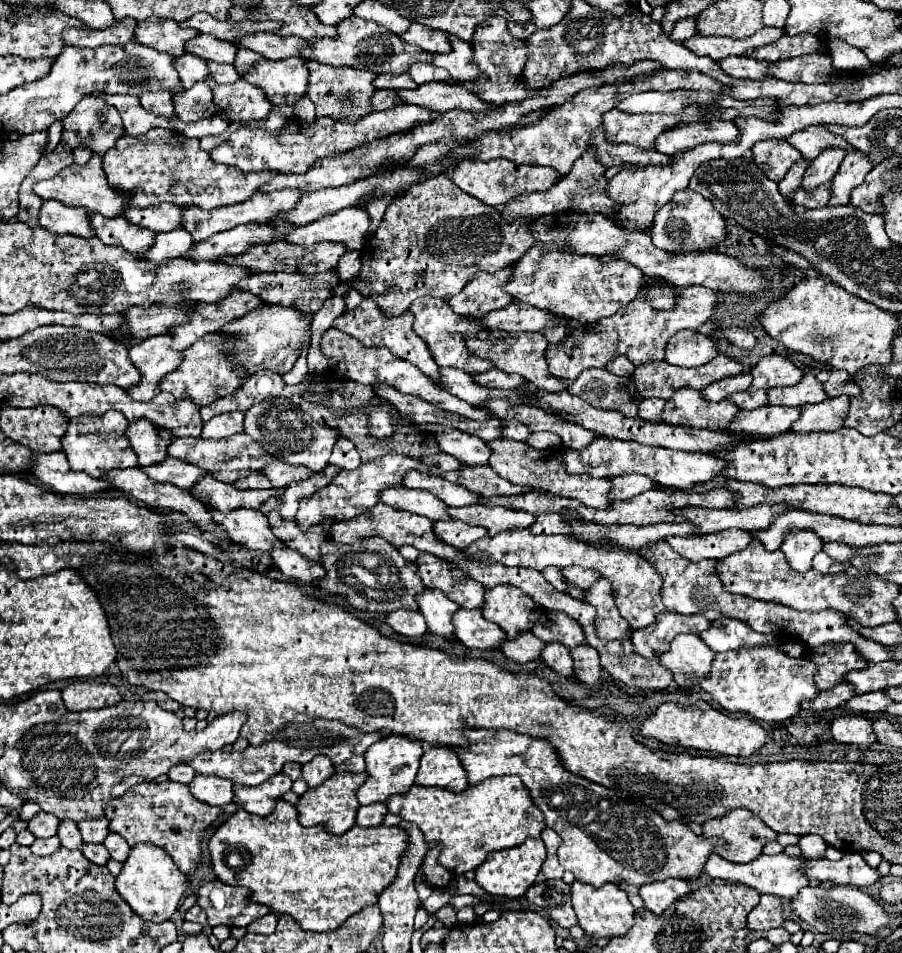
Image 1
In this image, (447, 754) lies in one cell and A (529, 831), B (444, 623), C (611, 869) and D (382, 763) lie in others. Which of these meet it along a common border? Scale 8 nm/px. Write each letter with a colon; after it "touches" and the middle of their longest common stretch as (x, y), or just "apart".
A: touches (442, 787)
B: apart
C: touches (462, 766)
D: touches (417, 768)

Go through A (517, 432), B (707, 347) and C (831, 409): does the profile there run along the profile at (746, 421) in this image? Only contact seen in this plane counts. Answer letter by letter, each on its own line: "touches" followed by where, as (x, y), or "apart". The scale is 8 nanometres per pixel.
A: apart
B: apart
C: touches (796, 419)

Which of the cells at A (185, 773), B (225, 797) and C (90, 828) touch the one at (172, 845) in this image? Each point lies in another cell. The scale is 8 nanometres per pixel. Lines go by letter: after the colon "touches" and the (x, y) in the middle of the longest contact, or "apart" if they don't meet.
A: touches (178, 781)
B: touches (201, 800)
C: touches (108, 822)

